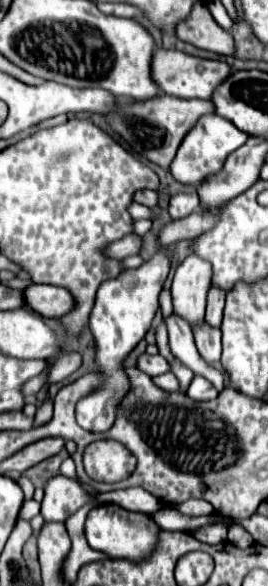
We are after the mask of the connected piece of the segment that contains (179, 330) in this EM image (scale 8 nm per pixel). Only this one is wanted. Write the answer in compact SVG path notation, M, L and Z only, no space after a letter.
M171 315L165 323L169 329L169 349L171 349L173 357L179 359L183 365L187 365L195 375L209 379L217 391L223 391L225 377L221 375L221 371L217 371L215 367L209 367L201 359L201 355L195 349L195 341L193 341L193 333L191 333L189 325L183 323L183 319L179 319L177 315Z

